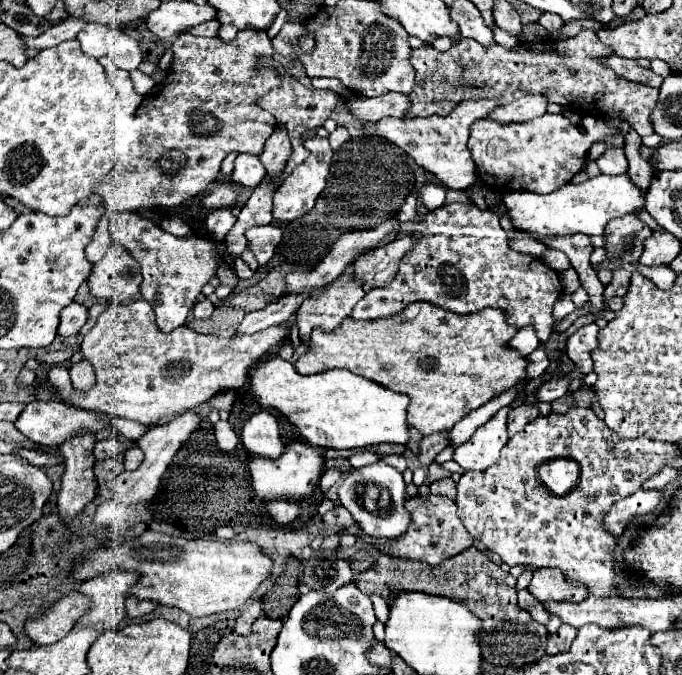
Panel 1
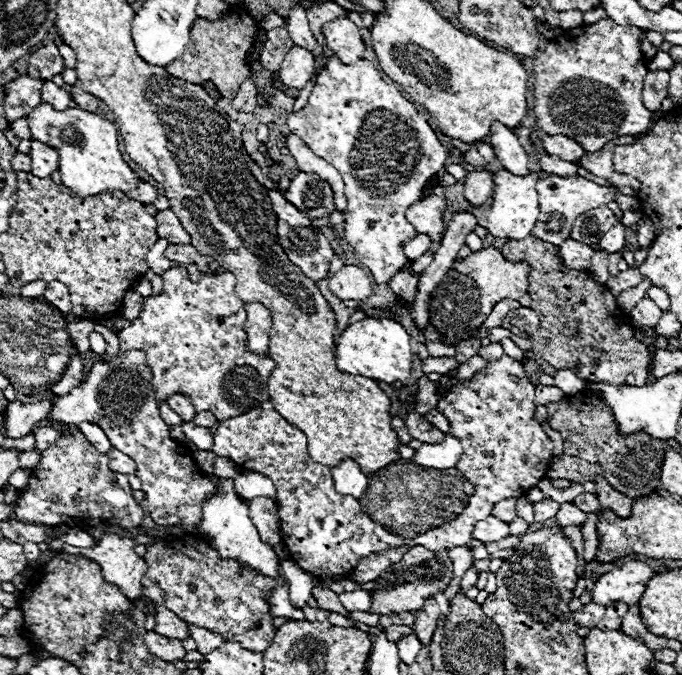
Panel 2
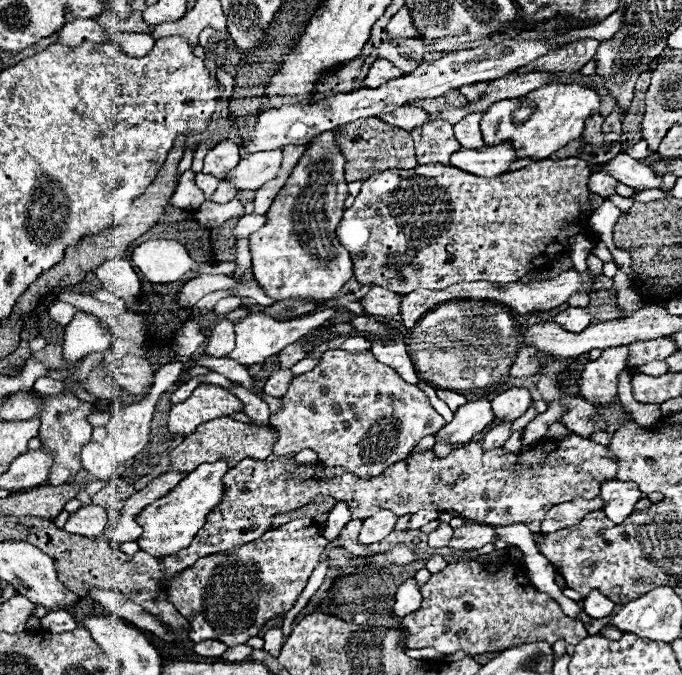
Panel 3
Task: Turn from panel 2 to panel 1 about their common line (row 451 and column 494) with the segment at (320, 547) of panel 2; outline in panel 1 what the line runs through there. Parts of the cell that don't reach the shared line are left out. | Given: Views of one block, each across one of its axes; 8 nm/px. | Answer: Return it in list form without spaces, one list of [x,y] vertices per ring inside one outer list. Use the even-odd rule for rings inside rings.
[[[468,202],[448,204],[420,218],[406,232],[418,238],[416,248],[404,256],[396,278],[388,286],[372,288],[356,304],[352,318],[376,320],[392,316],[416,300],[426,300],[458,314],[472,314],[492,306],[506,310],[512,326],[534,324],[538,338],[548,340],[552,334],[552,308],[562,294],[558,272],[538,256],[512,250],[506,234],[500,232],[496,212],[480,210]]]

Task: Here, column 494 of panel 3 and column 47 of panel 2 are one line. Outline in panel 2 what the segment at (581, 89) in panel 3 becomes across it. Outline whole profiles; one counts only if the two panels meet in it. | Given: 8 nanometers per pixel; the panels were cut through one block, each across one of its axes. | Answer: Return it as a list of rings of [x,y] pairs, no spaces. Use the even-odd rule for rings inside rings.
[[[40,104],[36,106],[28,116],[26,116],[32,140],[44,142],[44,144],[52,144],[52,148],[56,148],[60,152],[60,174],[62,174],[62,184],[68,186],[72,192],[76,192],[80,198],[86,196],[94,196],[100,194],[108,188],[114,190],[122,190],[128,192],[132,188],[136,188],[136,184],[140,182],[140,178],[130,170],[130,166],[122,160],[122,154],[118,150],[118,130],[114,126],[114,122],[88,112],[88,110],[80,110],[80,108],[66,108],[64,112],[56,112],[52,108],[52,104]]]

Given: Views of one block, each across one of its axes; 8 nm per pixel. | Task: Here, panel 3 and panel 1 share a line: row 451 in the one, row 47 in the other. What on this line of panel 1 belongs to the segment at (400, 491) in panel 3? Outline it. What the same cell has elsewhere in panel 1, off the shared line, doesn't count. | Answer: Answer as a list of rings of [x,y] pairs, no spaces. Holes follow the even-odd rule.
[[[588,30],[570,40],[522,42],[516,50],[506,50],[500,44],[484,48],[472,38],[462,38],[448,52],[438,52],[432,46],[418,48],[412,50],[416,88],[410,92],[412,106],[408,116],[446,116],[458,102],[472,98],[500,98],[500,104],[508,104],[526,94],[546,94],[550,102],[576,112],[601,116],[616,110],[640,136],[654,134],[650,114],[658,104],[660,90],[630,82],[610,68],[604,68],[598,58],[610,54],[612,48],[604,46],[598,36]]]

